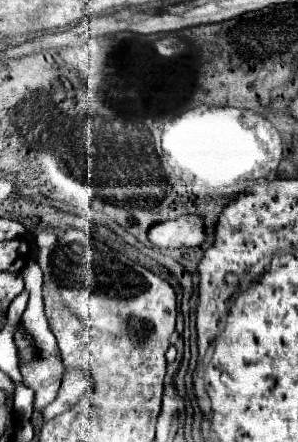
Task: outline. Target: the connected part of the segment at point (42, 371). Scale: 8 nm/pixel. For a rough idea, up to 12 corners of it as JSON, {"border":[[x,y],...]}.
{"border":[[59,359],[21,365],[35,391],[35,409],[53,403],[61,387]]}

